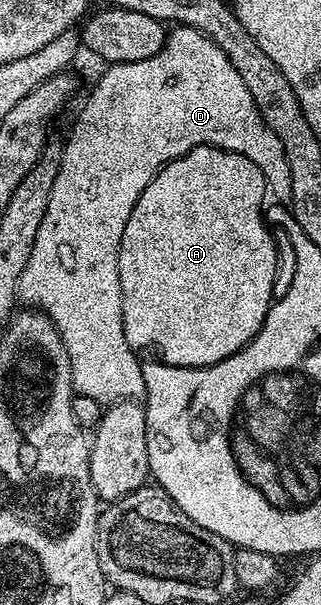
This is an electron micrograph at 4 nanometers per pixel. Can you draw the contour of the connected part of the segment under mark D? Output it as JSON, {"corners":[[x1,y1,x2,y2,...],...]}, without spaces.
{"corners":[[176,25,167,35,167,42,153,56,147,60,136,62,117,62,106,67,107,71,99,78,99,83,91,90,87,103,79,110,79,119,71,126,71,135,67,143,62,143,63,155,57,168,57,180,53,180,53,188,49,192,49,204,45,208,45,216,37,228,37,240,33,240,33,252,29,256,29,264,25,264,25,272,21,272,19,281,19,298,28,298,32,307,38,308,46,314,47,319,57,328,61,336,63,346,67,350,67,356,71,361,71,385,75,394,93,396,101,404,114,404,116,402,134,402,142,399,147,393,145,380,141,376,141,364,134,350,131,349,129,340,125,340,125,328,123,327,123,305,121,304,121,280,119,279,119,249,121,248,121,236,125,232,125,224,129,224,129,216,145,188,157,176,157,172,174,158,180,158,182,154,189,153,194,146,216,146,219,150,228,150,234,154,245,156,261,168,261,172,267,181,267,189,279,201,279,204,290,203,291,181,289,180,289,160,285,160,285,148,281,148,281,140,273,136,271,129,265,124,257,104,253,104,253,96,249,96,249,88,241,80,237,68,229,64,225,52,213,44,201,32,197,32,188,26]]}

